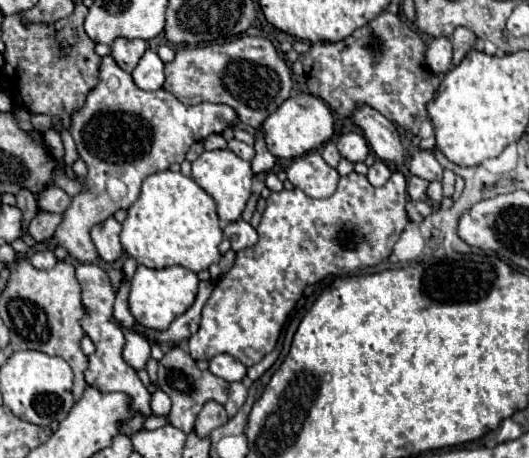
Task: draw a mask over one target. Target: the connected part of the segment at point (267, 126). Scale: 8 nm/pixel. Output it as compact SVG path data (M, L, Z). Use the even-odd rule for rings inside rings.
M299 92L297 96L287 98L271 116L267 116L267 120L263 120L263 130L269 152L277 158L291 160L301 154L319 150L333 136L333 114L321 98Z

